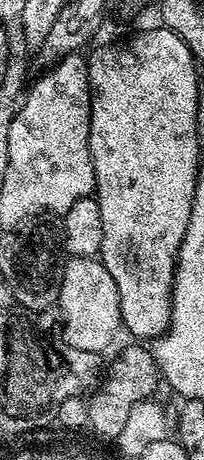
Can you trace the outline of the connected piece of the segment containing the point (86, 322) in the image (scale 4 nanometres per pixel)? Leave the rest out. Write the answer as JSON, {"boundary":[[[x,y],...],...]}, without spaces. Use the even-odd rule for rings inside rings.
{"boundary":[[[76,256],[64,263],[57,308],[63,311],[61,335],[69,346],[77,346],[77,350],[102,353],[121,332],[123,319],[117,282],[113,282],[109,270],[105,270],[102,259]]]}

